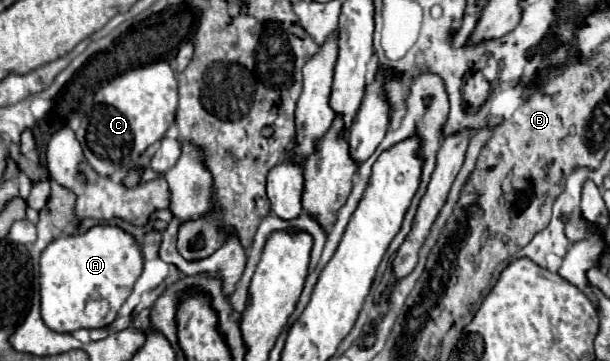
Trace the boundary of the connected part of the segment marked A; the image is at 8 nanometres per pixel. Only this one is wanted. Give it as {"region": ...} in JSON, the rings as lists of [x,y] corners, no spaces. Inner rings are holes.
{"region":[[[93,227],[87,233],[73,237],[59,237],[47,245],[40,257],[40,309],[43,321],[49,329],[71,333],[75,329],[101,329],[115,321],[117,311],[129,297],[137,277],[143,269],[143,257],[139,245],[129,233],[119,227]]]}

